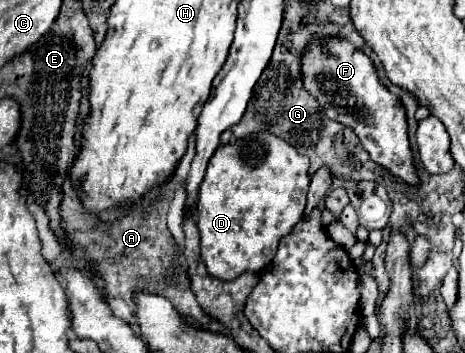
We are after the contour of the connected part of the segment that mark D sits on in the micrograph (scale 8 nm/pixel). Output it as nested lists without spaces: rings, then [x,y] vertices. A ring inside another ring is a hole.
[[[269,132],[233,138],[231,144],[221,144],[217,152],[213,152],[197,198],[201,258],[211,276],[217,276],[219,280],[235,280],[241,272],[261,272],[271,264],[281,238],[289,236],[295,224],[299,224],[303,218],[309,190],[307,170],[309,158],[301,156],[291,144]]]

